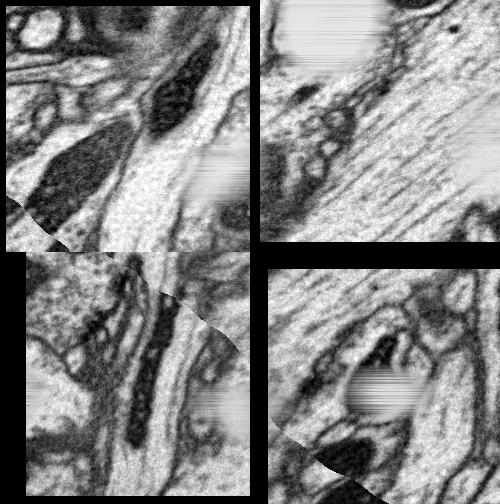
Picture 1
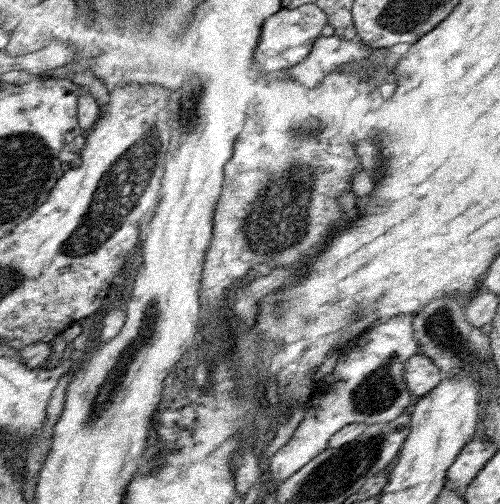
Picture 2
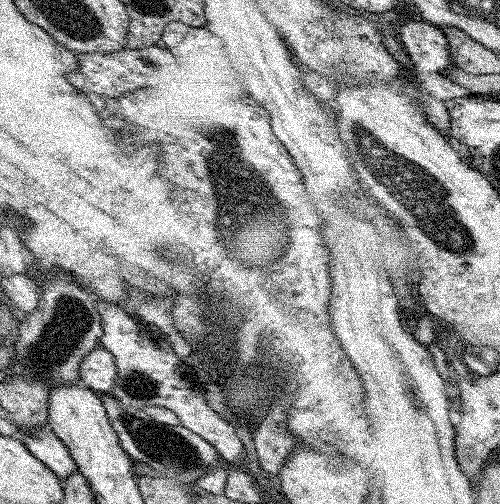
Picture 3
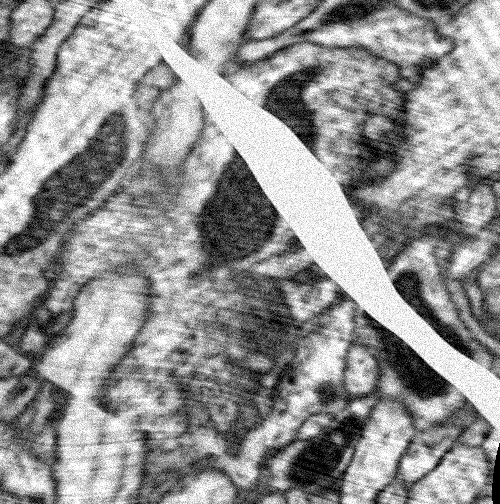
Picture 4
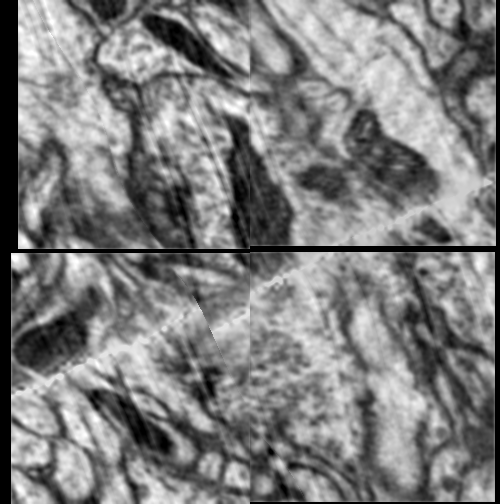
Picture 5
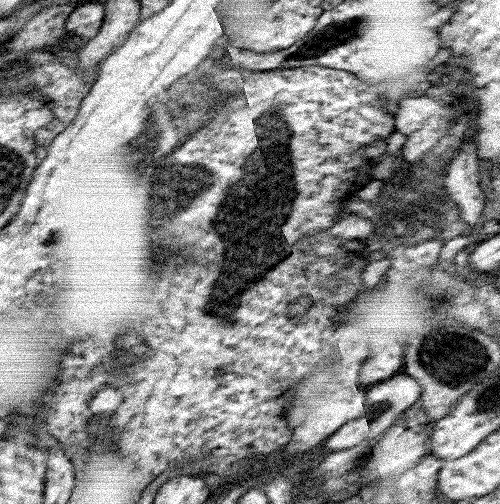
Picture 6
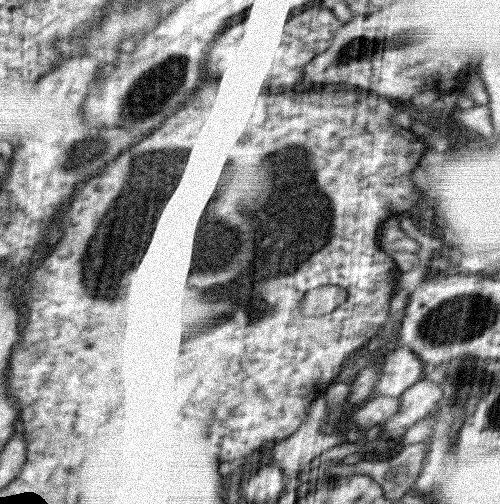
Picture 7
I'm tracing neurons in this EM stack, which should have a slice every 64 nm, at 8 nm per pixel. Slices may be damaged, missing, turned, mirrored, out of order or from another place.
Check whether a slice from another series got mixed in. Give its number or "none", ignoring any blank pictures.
none

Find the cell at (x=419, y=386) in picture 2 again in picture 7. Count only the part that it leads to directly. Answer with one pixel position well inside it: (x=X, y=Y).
(x=401, y=371)

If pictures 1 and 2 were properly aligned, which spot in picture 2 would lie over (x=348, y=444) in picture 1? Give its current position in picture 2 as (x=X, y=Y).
(x=353, y=446)

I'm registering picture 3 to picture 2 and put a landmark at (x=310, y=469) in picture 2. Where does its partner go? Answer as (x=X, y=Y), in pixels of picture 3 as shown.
(x=198, y=444)

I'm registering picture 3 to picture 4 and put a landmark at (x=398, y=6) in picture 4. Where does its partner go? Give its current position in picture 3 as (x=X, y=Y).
(x=109, y=43)

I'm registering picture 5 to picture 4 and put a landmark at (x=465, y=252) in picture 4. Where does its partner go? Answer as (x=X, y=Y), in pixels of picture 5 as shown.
(x=29, y=262)

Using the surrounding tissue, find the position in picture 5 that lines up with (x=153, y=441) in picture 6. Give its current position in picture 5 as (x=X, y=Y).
(x=342, y=434)

